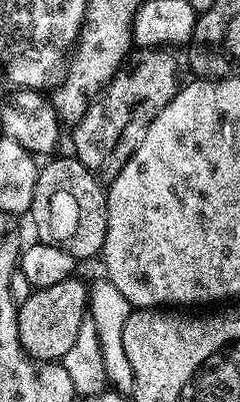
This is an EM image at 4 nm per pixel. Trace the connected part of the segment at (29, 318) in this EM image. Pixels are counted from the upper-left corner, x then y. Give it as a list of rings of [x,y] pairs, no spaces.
[[[79,278],[51,284],[46,290],[33,290],[30,298],[17,306],[17,335],[30,359],[41,364],[56,363],[82,337],[81,321],[87,318],[87,286]]]

